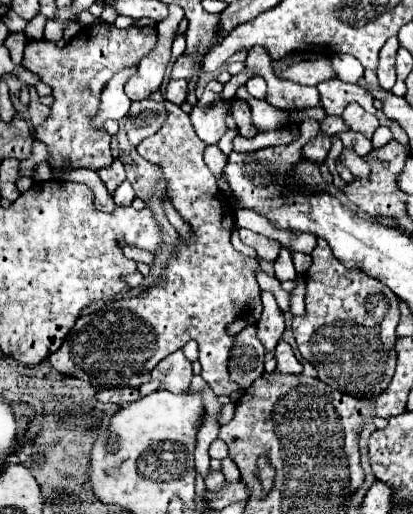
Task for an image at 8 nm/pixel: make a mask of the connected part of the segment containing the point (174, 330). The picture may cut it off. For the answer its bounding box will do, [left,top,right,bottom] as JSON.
[49,100,259,402]

